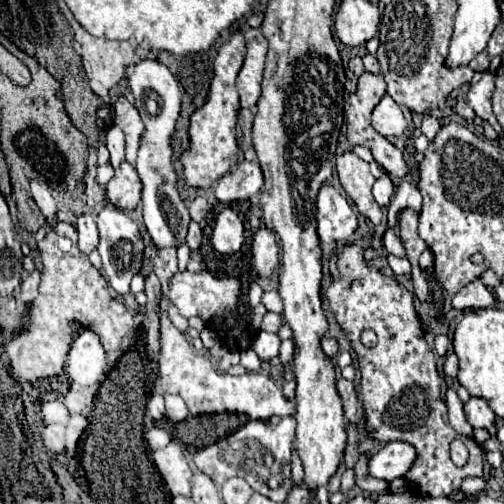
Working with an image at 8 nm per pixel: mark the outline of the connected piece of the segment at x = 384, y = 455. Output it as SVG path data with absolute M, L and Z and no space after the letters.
M404 441L386 443L376 455L368 461L368 473L376 479L392 481L404 477L416 459L416 449Z

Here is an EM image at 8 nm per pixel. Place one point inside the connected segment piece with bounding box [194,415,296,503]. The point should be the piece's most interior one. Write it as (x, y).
(260, 452)

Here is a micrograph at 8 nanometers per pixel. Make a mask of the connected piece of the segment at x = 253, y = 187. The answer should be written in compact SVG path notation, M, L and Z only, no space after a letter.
M242 161L234 171L220 177L220 181L214 187L214 193L218 201L230 203L230 201L248 199L256 195L262 189L262 185L264 185L264 177L258 161L252 161L252 163Z

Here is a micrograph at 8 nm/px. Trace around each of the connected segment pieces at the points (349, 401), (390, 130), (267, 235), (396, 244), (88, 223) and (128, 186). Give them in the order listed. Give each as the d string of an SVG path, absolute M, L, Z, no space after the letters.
M338 377L338 393L340 393L342 403L344 403L346 421L348 421L348 423L354 423L354 421L356 421L356 405L358 405L354 383L348 381L348 379L344 379L344 377Z
M384 95L382 101L372 111L372 127L382 137L400 137L406 129L406 119L402 115L400 105L390 97Z
M262 227L262 229L254 235L252 253L254 253L252 265L254 265L256 273L258 273L262 279L270 281L274 269L278 267L278 253L280 253L280 249L278 249L278 245L276 245L274 235L272 235L266 227Z
M386 229L384 231L384 247L388 249L388 253L392 253L396 257L404 257L406 255L400 239L394 235L394 229Z
M90 213L80 215L76 221L76 229L78 229L78 247L82 253L90 253L96 249L98 245L98 229L96 229L96 221Z
M118 169L106 185L108 201L126 211L134 211L142 201L142 181L136 169Z

